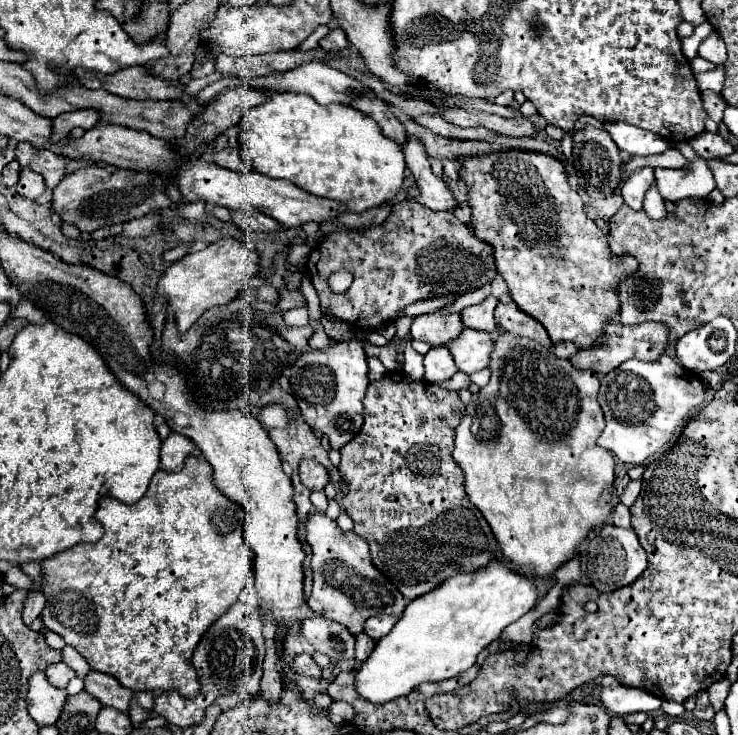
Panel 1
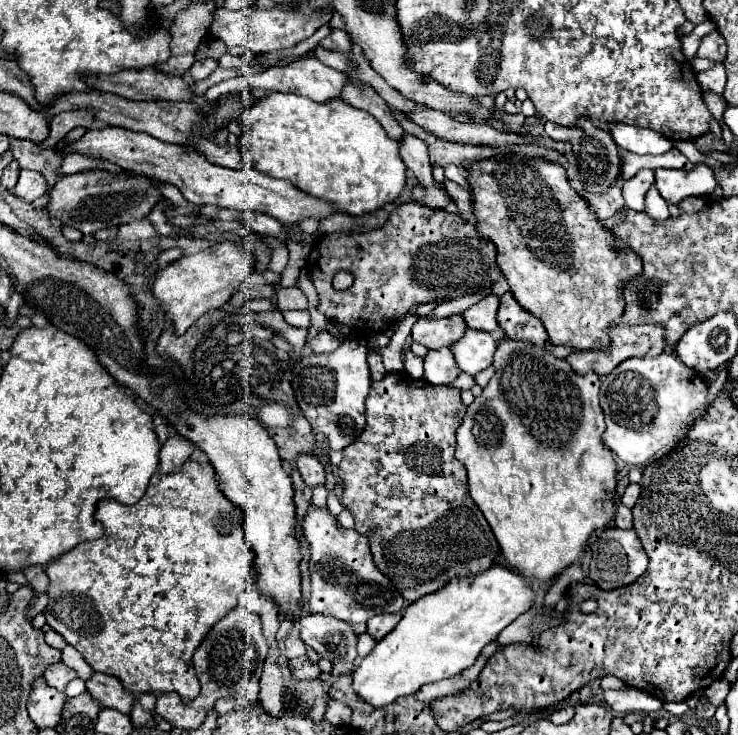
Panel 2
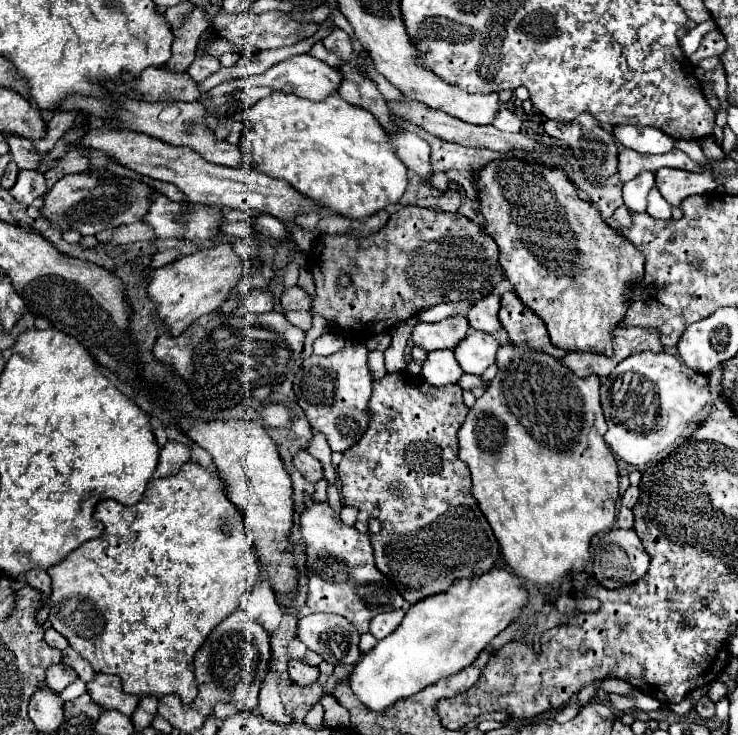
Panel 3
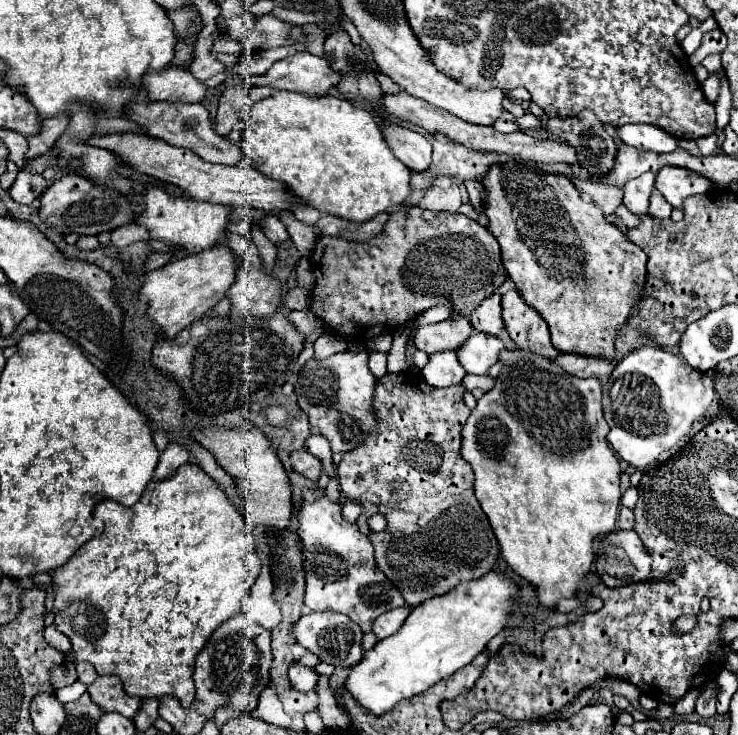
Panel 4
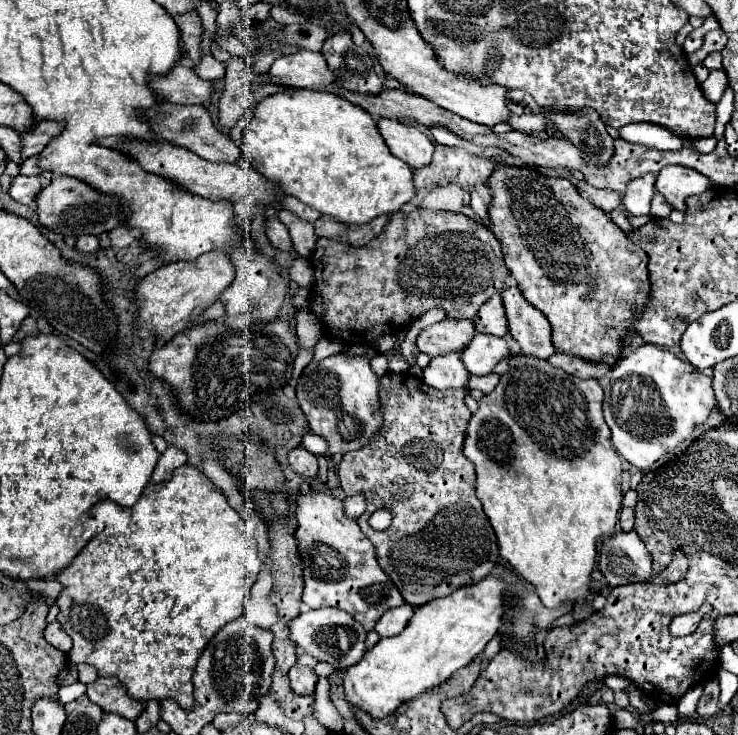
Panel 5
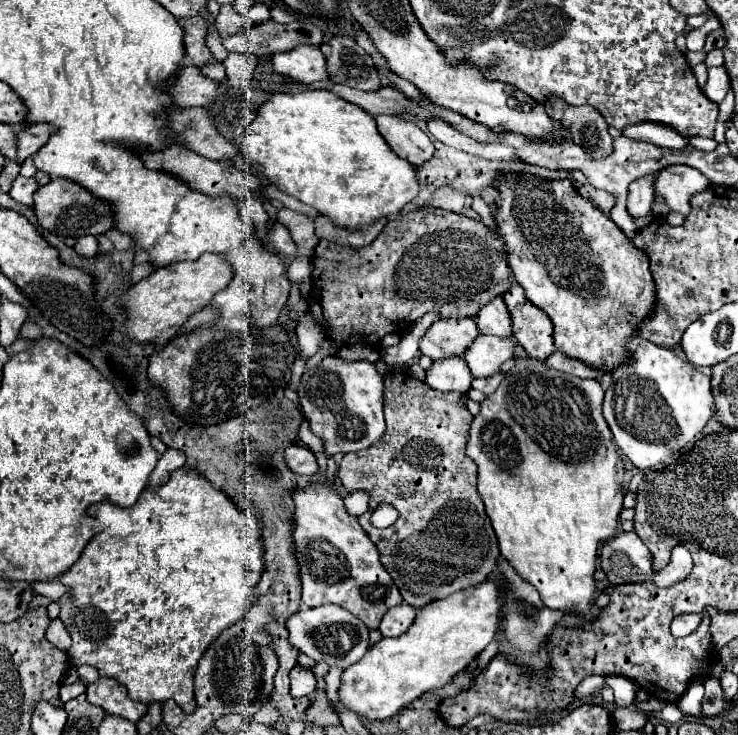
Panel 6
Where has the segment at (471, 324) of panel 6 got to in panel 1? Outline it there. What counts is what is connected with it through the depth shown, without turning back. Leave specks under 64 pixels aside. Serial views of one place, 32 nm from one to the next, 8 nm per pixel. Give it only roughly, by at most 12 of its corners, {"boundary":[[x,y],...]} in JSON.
{"boundary":[[422,314],[410,334],[434,348],[462,332],[460,314]]}

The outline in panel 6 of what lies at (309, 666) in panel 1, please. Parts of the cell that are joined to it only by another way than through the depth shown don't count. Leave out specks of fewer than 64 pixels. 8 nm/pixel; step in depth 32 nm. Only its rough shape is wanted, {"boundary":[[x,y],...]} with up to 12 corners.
{"boundary":[[294,666],[290,686],[294,698],[316,690],[316,676],[310,668]]}

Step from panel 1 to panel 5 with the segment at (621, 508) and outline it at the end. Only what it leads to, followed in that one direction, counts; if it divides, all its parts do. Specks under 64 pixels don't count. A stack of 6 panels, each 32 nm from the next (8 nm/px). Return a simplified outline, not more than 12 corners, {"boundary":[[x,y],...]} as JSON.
{"boundary":[[622,508],[620,530],[632,530],[634,510]]}

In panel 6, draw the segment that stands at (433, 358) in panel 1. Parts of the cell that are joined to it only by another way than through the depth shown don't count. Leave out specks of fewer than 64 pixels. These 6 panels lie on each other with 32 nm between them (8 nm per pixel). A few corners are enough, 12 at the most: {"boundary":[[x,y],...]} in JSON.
{"boundary":[[460,356],[434,360],[428,386],[468,392],[472,374]]}

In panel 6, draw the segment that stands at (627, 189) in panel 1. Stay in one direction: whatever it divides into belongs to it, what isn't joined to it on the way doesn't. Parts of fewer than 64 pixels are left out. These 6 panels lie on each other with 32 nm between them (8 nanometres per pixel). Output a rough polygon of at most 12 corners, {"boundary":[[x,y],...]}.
{"boundary":[[654,176],[628,186],[626,210],[632,218],[650,214]]}

